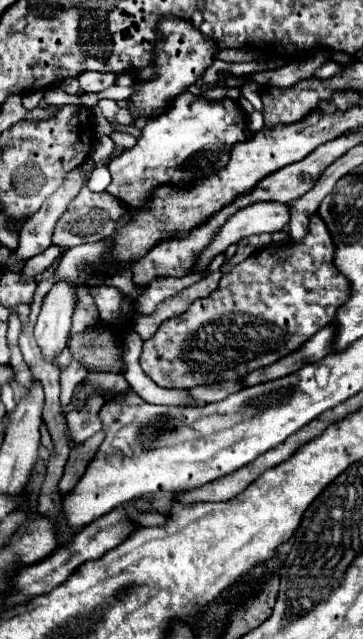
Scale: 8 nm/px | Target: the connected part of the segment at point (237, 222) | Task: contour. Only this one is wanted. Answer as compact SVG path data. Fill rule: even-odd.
M253 203L245 209L239 209L237 215L225 221L225 225L215 233L211 243L205 251L195 259L193 269L189 273L205 275L209 263L219 255L225 253L229 245L237 245L241 239L257 235L257 233L275 233L283 231L289 223L289 205L281 203Z

